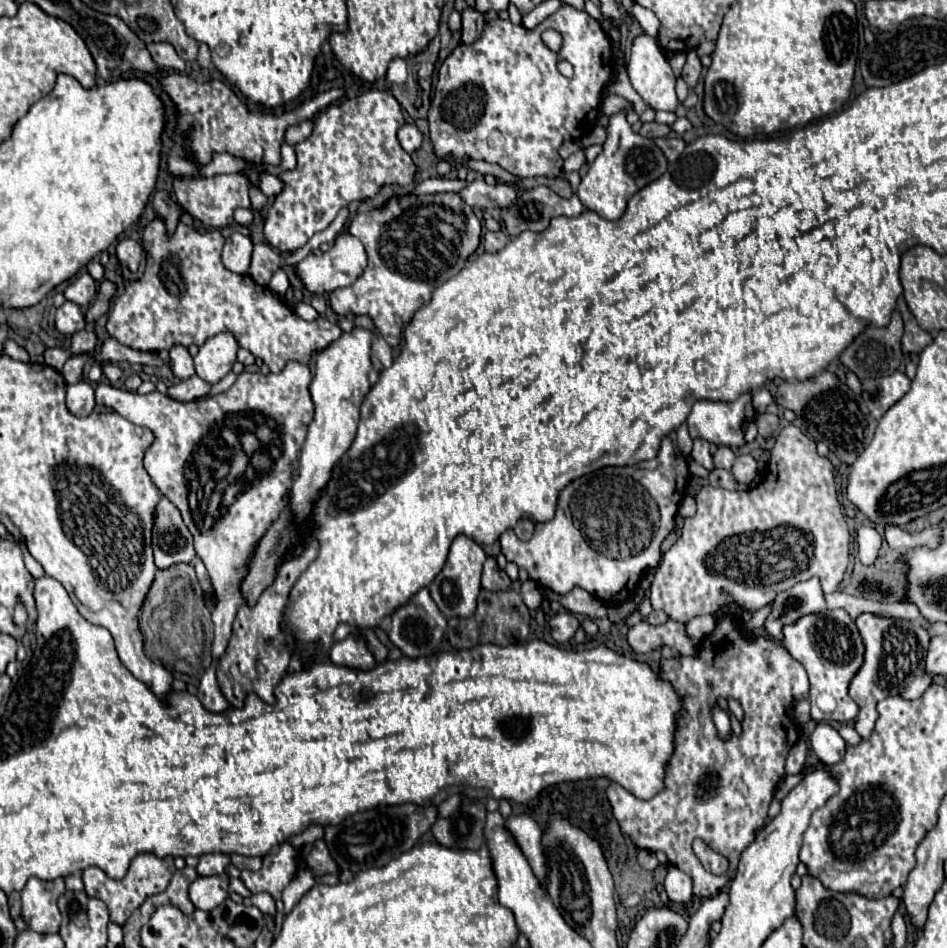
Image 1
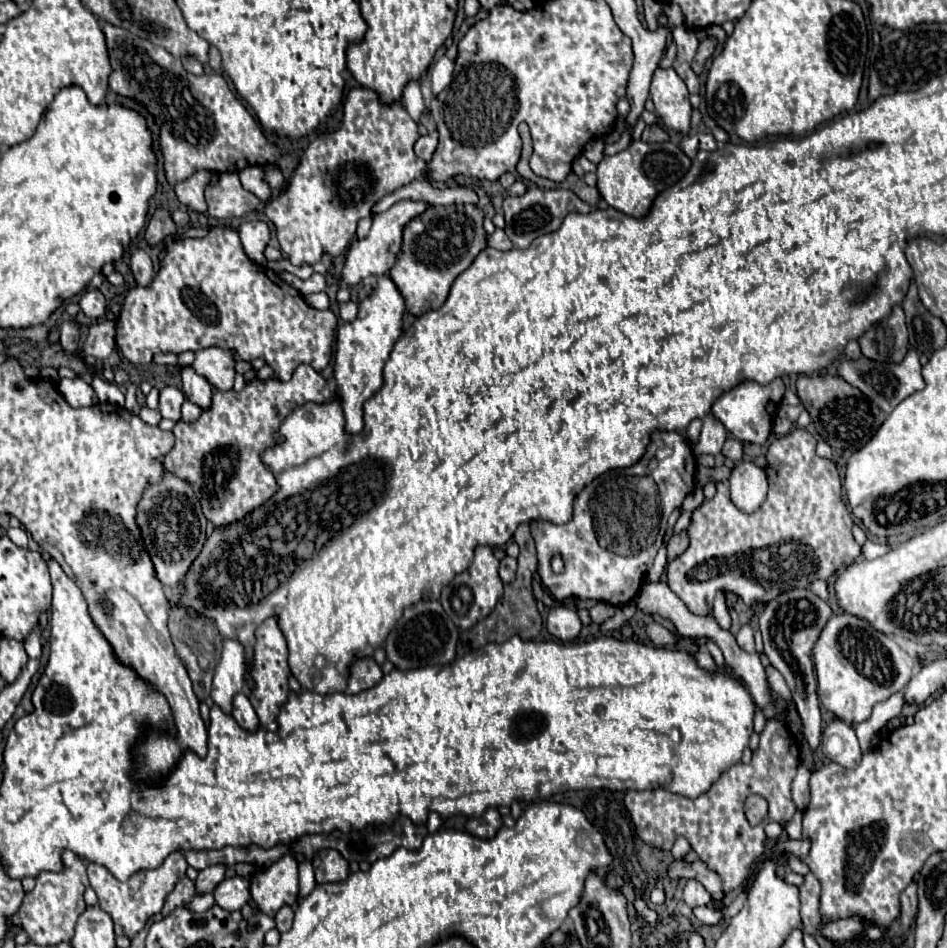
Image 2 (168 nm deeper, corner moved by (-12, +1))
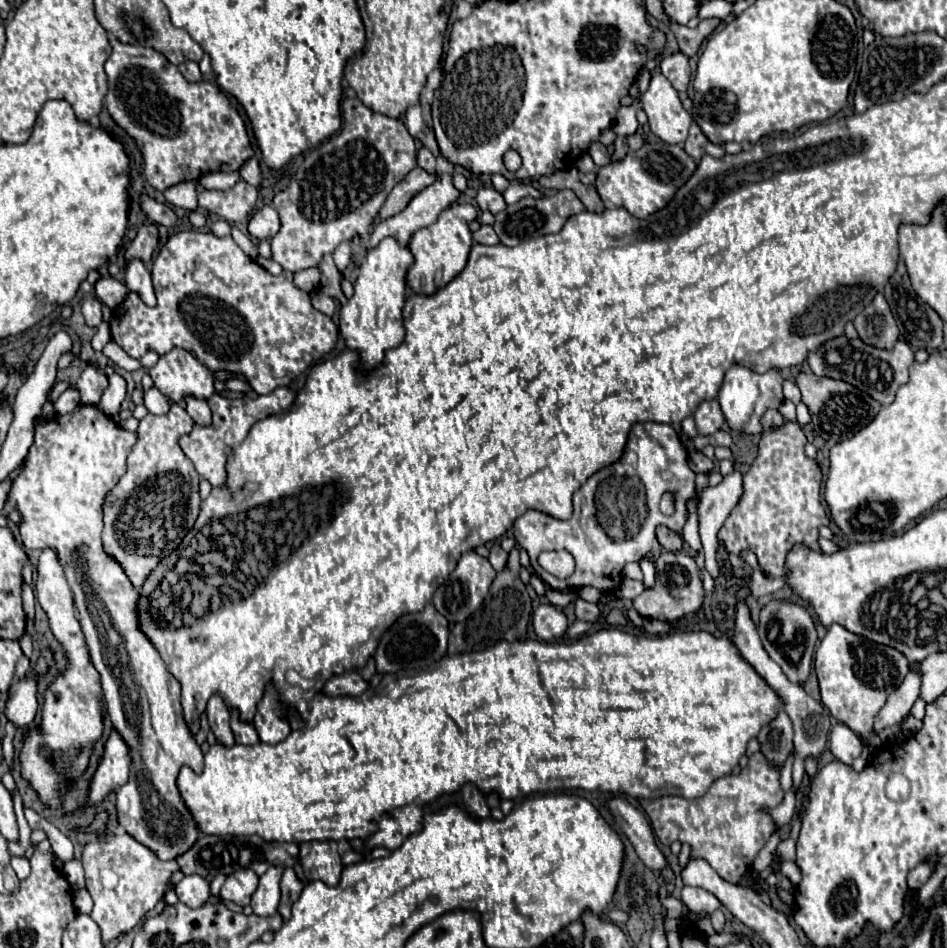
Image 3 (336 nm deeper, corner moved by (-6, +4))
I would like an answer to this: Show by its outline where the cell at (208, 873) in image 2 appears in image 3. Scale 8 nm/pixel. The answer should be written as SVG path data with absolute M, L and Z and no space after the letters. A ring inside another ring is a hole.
M184 876L178 884L176 884L176 894L180 898L180 902L184 902L190 908L200 908L208 896L210 896L210 884L202 878L202 876Z

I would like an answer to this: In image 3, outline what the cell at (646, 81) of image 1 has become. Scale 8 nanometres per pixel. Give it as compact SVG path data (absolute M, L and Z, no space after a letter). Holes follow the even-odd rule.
M660 72L652 74L650 86L642 96L642 108L648 116L650 132L656 138L666 144L684 144L692 118L682 108L674 86Z

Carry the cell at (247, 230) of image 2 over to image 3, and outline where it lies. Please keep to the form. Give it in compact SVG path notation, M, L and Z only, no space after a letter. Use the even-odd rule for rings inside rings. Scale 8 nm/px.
M272 206L260 208L248 222L248 232L258 240L270 240L272 236L276 236L278 230L280 230L280 216Z

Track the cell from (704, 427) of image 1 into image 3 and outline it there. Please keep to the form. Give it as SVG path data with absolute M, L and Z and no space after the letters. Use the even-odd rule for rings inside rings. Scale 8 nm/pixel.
M732 366L726 376L724 376L724 384L720 388L718 394L718 402L722 406L722 412L726 416L726 422L732 430L738 432L748 432L748 434L760 434L762 426L760 426L760 416L768 410L768 408L778 408L782 404L784 396L782 396L782 376L778 370L768 370L764 374L756 374L746 366Z

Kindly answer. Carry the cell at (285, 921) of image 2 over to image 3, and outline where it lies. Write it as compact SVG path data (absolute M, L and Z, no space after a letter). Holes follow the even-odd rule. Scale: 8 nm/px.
M286 868L282 874L282 900L280 900L280 908L278 908L278 912L282 914L284 920L290 918L290 908L296 902L296 898L300 896L302 888L304 888L304 882L296 876L294 868Z

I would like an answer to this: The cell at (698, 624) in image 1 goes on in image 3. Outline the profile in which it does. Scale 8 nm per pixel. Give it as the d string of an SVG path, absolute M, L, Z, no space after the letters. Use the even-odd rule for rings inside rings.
M734 470L724 476L718 486L706 486L698 498L698 520L700 520L700 540L706 556L706 570L712 578L718 576L716 548L718 548L718 530L728 518L730 510L738 504L742 496L742 474Z

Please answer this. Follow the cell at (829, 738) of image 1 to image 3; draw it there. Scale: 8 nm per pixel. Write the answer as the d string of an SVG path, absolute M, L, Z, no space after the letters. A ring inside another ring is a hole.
M836 724L830 732L830 752L840 762L852 764L852 760L862 752L862 740L846 724Z

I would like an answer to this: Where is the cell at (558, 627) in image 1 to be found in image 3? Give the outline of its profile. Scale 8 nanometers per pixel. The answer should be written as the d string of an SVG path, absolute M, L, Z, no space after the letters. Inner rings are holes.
M552 604L538 606L536 612L532 614L532 624L534 624L536 636L546 642L562 638L568 628L568 622L566 622L566 616L562 614L562 610Z

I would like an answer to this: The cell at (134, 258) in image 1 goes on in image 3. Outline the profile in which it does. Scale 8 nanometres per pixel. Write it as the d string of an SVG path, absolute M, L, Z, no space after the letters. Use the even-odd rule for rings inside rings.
M132 260L126 268L126 278L124 278L126 286L130 292L136 292L144 304L148 306L156 306L156 296L154 296L154 288L152 288L152 280L150 280L150 272L146 270L146 266L140 260Z

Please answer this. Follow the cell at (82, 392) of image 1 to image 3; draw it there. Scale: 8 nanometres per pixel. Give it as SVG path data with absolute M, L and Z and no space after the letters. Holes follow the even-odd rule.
M68 388L64 394L60 394L60 398L54 402L54 414L68 414L72 412L76 406L80 404L80 394L76 392L76 388Z

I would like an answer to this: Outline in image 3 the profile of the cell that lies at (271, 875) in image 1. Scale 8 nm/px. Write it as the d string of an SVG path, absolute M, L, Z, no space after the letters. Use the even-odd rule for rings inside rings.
M272 866L264 876L260 876L258 890L252 894L252 910L256 910L256 916L274 916L278 912L280 904L280 876L282 868Z

